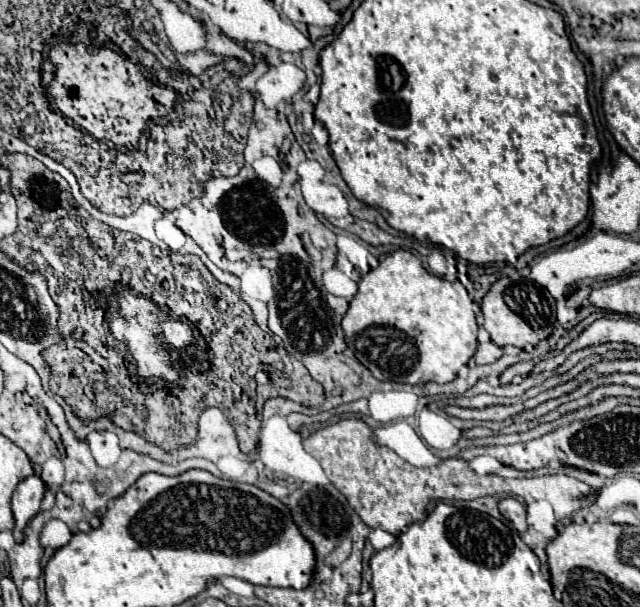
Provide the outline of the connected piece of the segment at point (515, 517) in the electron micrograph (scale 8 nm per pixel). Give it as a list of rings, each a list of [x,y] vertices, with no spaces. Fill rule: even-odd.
[[[504,497],[498,503],[498,509],[518,533],[524,533],[528,529],[528,525],[526,525],[526,507],[520,501],[516,501],[514,497]]]

